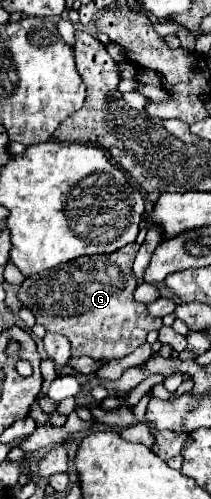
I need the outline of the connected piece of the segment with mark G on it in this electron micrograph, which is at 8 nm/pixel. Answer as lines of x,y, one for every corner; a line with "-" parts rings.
133,242
113,254
81,256
61,268
41,272
41,276
29,276
19,286
17,298
35,314
37,324
43,324
47,332
69,338
73,356
119,360
145,344
151,330
163,326
161,318
147,314
147,304
133,298
133,292
139,286
133,274
133,260
139,246
139,242

